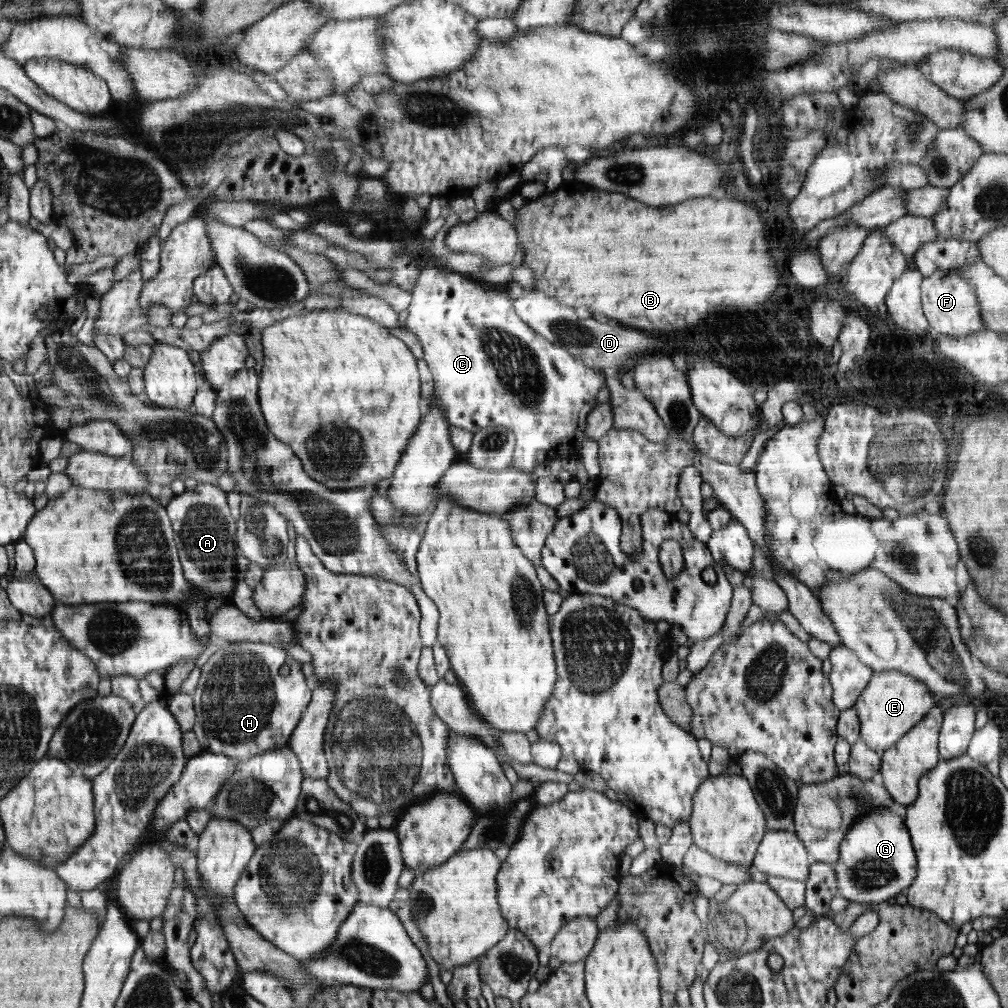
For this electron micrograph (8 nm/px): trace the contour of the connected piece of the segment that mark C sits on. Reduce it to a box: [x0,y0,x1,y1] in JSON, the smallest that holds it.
[405,254,610,473]

